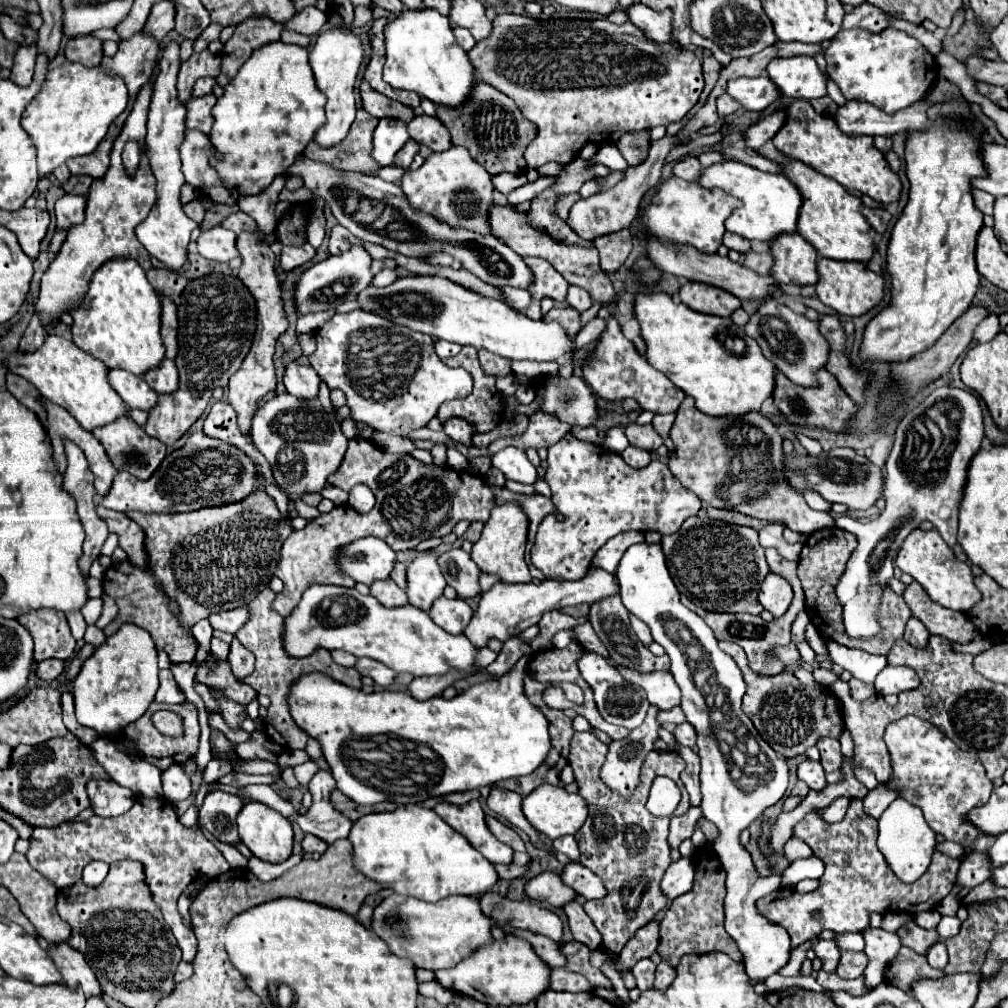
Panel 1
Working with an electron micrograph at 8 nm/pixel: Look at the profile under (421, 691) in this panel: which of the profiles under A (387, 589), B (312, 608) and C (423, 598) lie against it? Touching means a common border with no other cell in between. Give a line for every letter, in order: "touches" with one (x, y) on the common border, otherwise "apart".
A: apart
B: touches (433, 675)
C: apart

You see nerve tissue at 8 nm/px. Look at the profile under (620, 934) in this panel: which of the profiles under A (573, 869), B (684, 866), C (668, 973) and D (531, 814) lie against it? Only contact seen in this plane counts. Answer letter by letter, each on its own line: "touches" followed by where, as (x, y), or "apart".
A: touches (598, 877)
B: touches (660, 883)
C: apart
D: touches (587, 810)

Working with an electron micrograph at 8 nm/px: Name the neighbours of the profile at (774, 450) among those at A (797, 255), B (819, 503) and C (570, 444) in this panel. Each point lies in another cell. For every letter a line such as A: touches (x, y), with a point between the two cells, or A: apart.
A: apart
B: touches (810, 506)
C: touches (681, 483)

